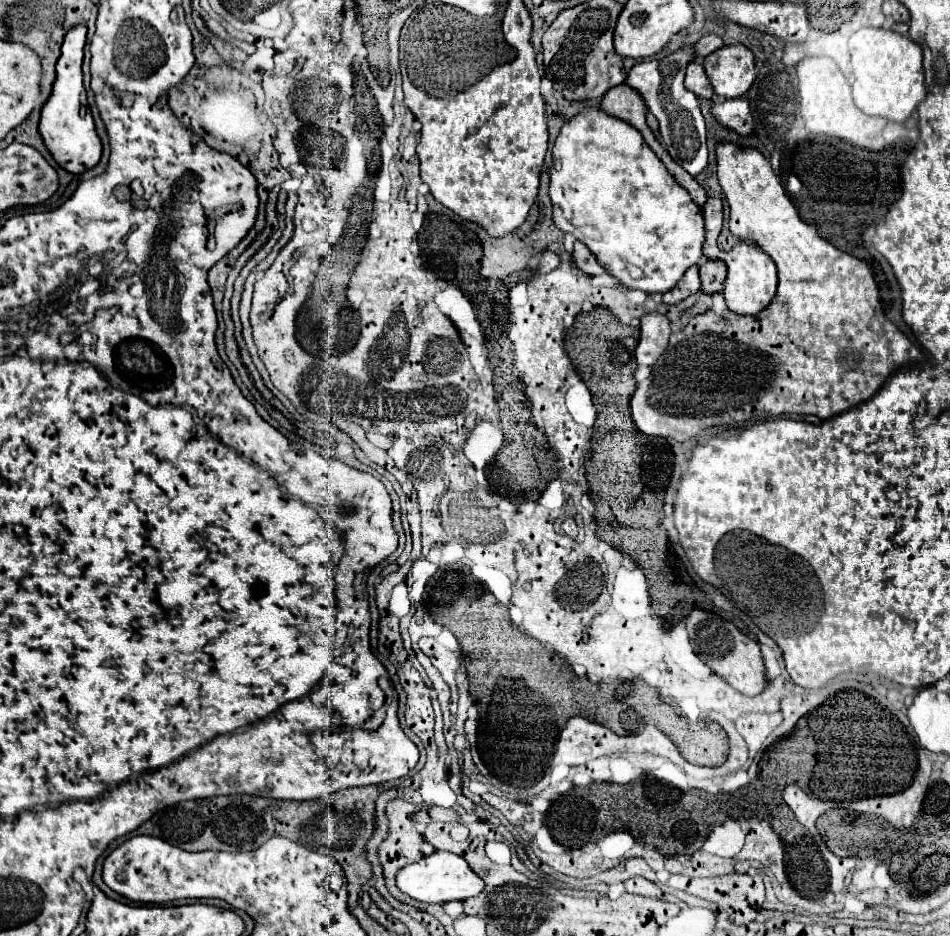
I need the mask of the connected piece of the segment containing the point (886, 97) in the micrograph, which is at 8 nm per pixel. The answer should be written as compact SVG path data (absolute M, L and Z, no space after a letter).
M863 27L851 35L849 53L855 75L853 83L855 105L867 115L885 117L889 121L901 123L909 119L909 115L927 95L927 87L923 83L921 47L895 31Z

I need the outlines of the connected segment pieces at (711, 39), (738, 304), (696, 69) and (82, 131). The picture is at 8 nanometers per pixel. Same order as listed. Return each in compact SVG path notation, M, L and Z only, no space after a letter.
M705 33L697 43L695 43L695 49L697 49L697 61L701 61L705 55L721 49L725 45L725 41L715 35L715 33Z
M739 243L731 251L721 253L719 259L723 259L727 265L727 279L725 279L723 295L731 311L741 313L741 315L755 315L771 303L777 291L777 269L775 269L773 259L765 251L761 251L761 247Z
M689 63L687 65L687 73L685 73L685 87L689 91L693 91L697 97L701 99L711 99L713 97L713 89L711 83L705 75L705 69L701 63Z
M77 25L65 35L61 57L57 61L57 79L53 83L51 97L41 109L39 133L43 137L45 147L57 161L57 165L73 175L79 175L91 167L95 167L101 159L101 141L95 133L95 125L91 117L81 117L81 107L87 105L83 79L81 79L81 61L83 61L83 45L85 45L87 29Z

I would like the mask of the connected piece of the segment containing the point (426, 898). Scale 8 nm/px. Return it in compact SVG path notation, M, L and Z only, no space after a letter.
M433 851L429 857L421 857L417 863L409 863L401 867L395 875L397 887L415 901L423 903L447 903L447 901L463 901L475 897L483 891L483 881L471 871L467 861L449 851Z

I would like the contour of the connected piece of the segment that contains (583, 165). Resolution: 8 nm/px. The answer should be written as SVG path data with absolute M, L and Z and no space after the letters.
M585 109L569 119L553 147L551 183L551 203L567 203L567 209L563 211L559 207L555 207L557 211L553 209L553 223L561 231L571 233L585 243L601 267L605 267L607 273L611 273L623 287L641 289L649 295L667 293L683 277L687 267L701 263L701 245L705 241L703 213L691 201L689 193L669 175L665 165L633 125L611 117L601 109Z

